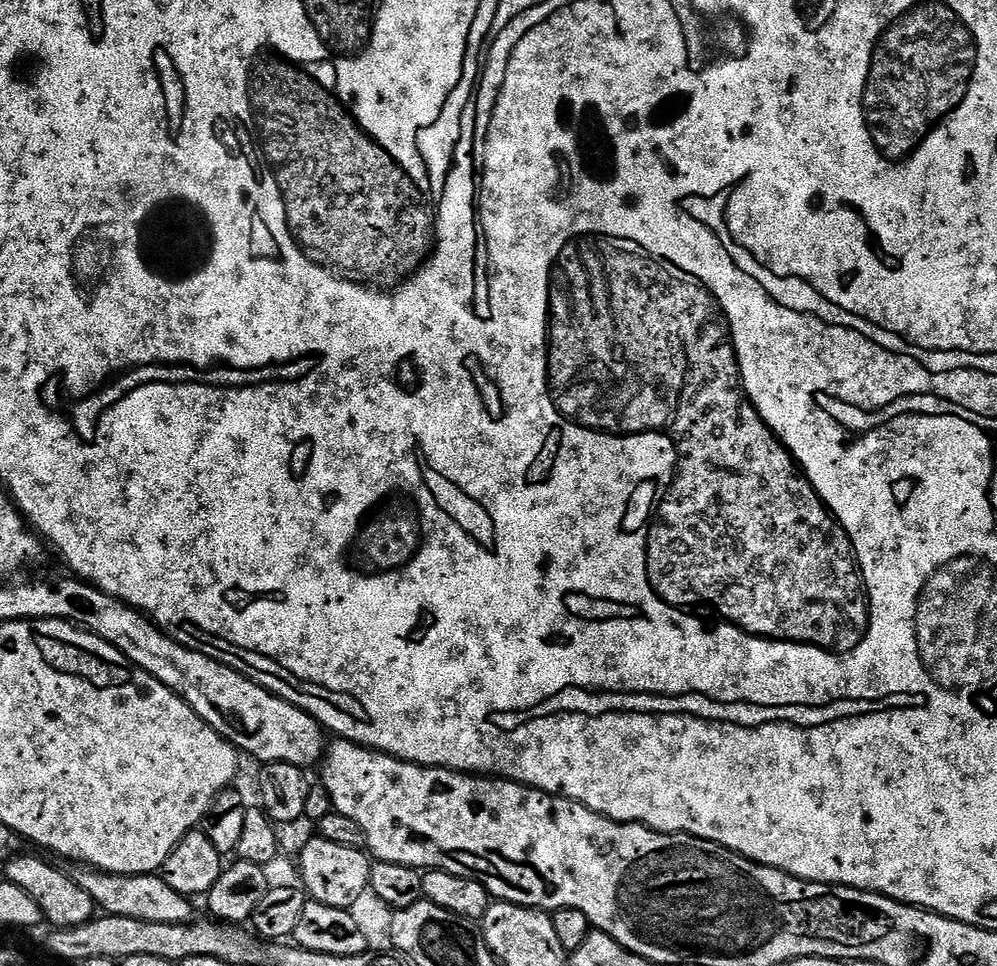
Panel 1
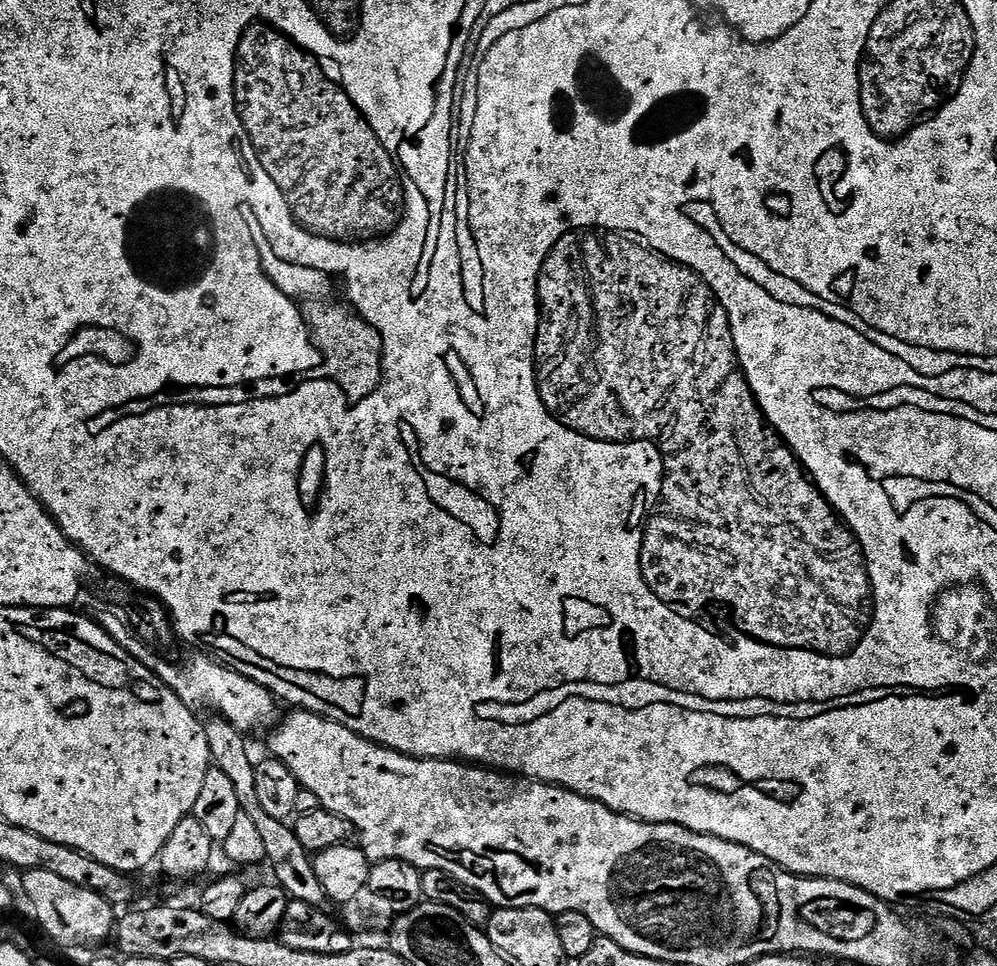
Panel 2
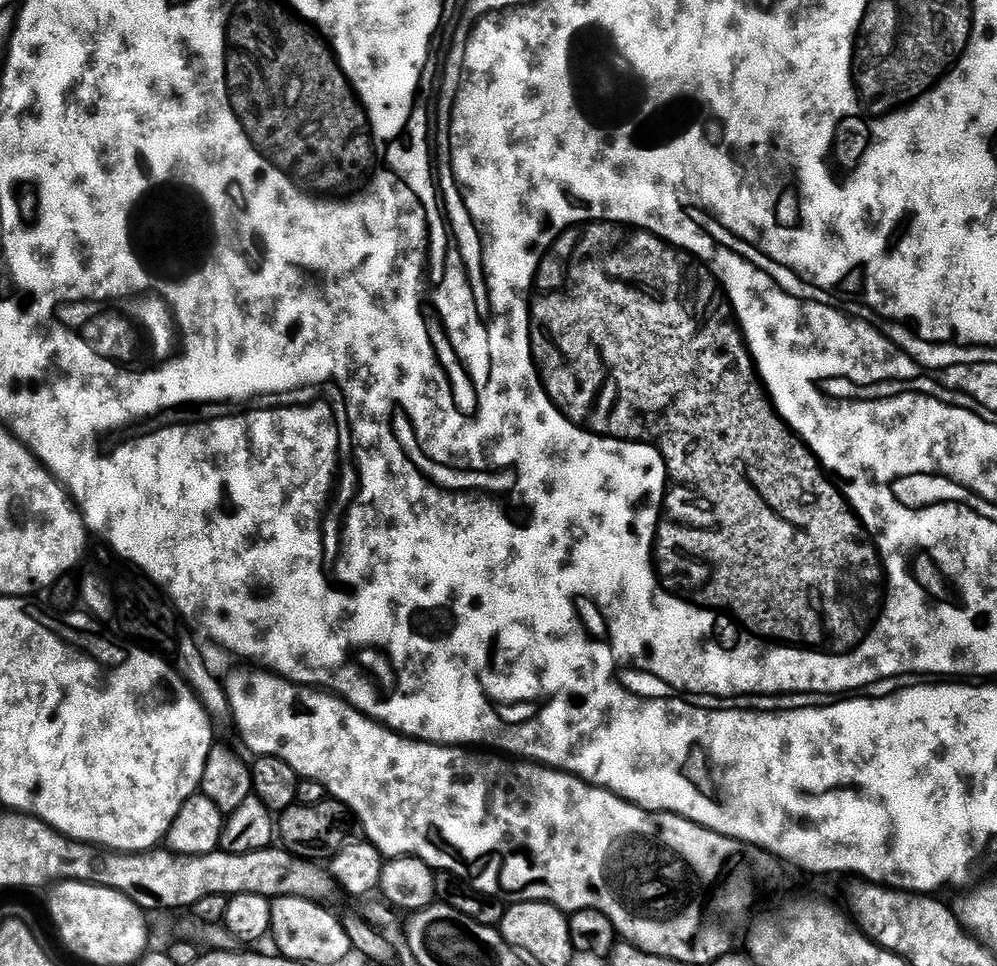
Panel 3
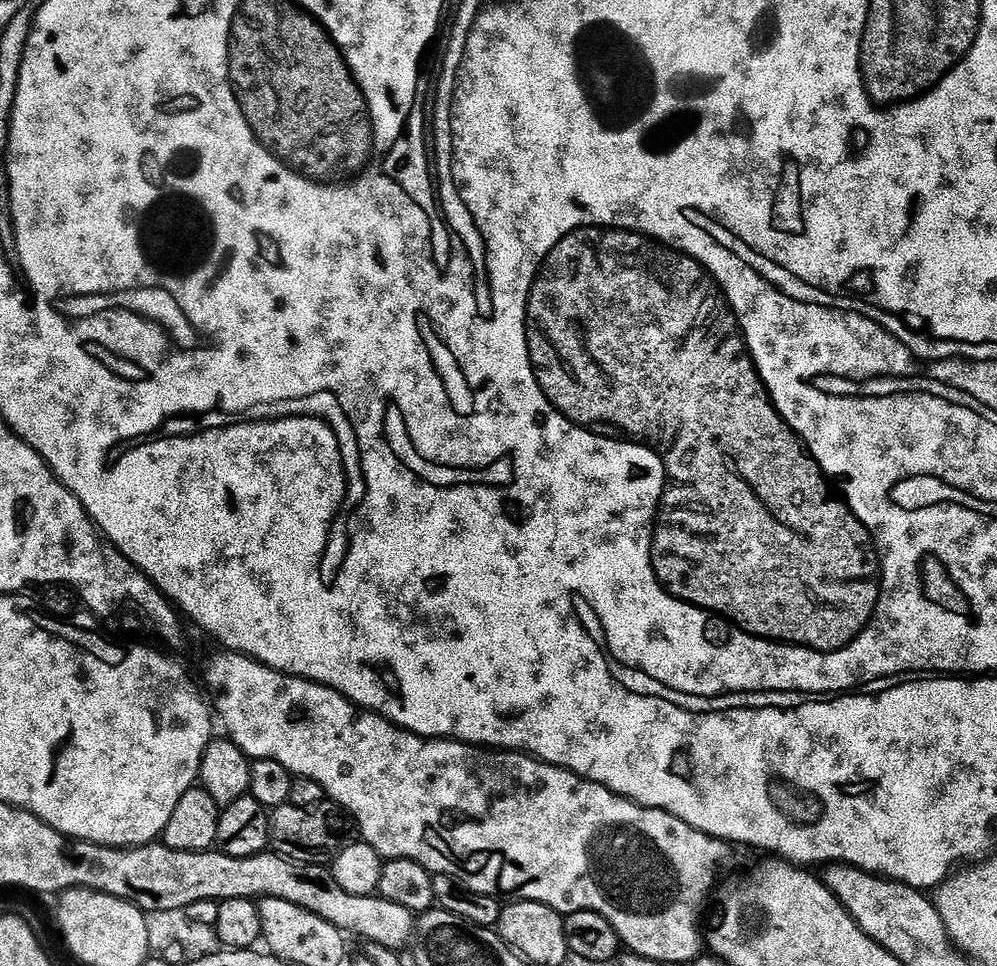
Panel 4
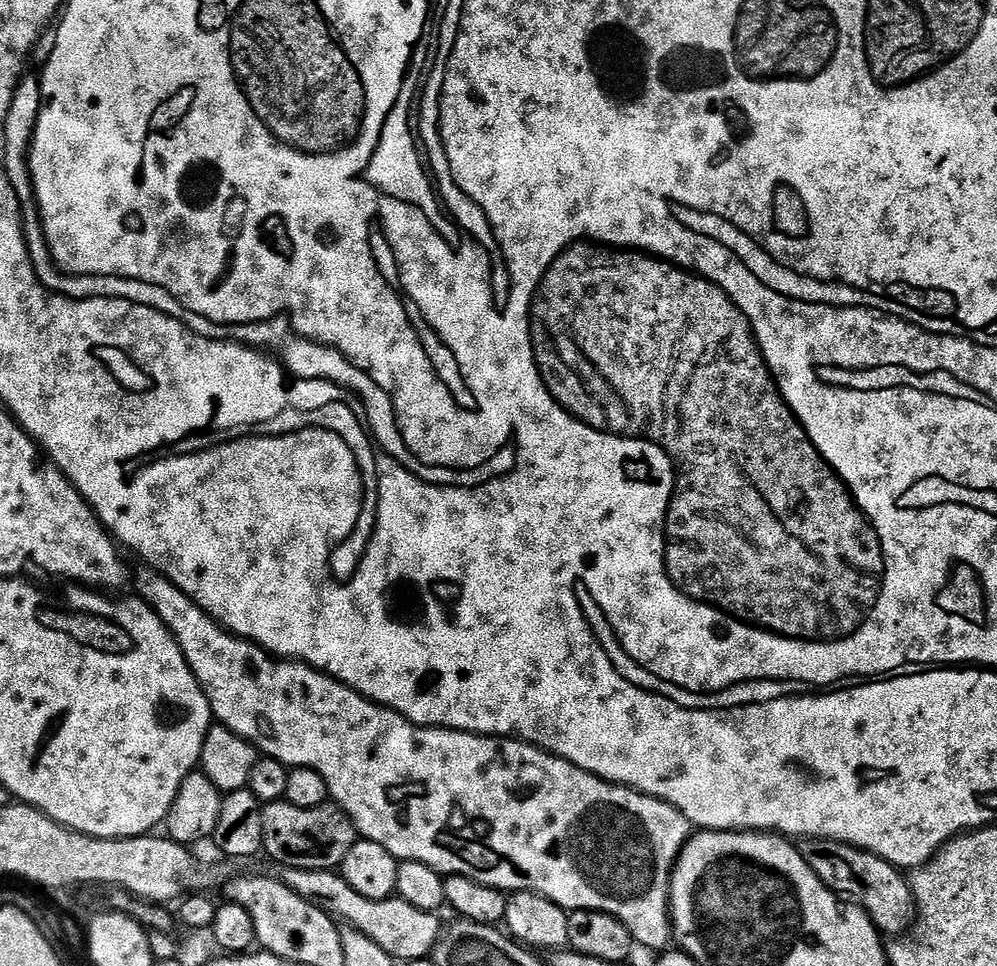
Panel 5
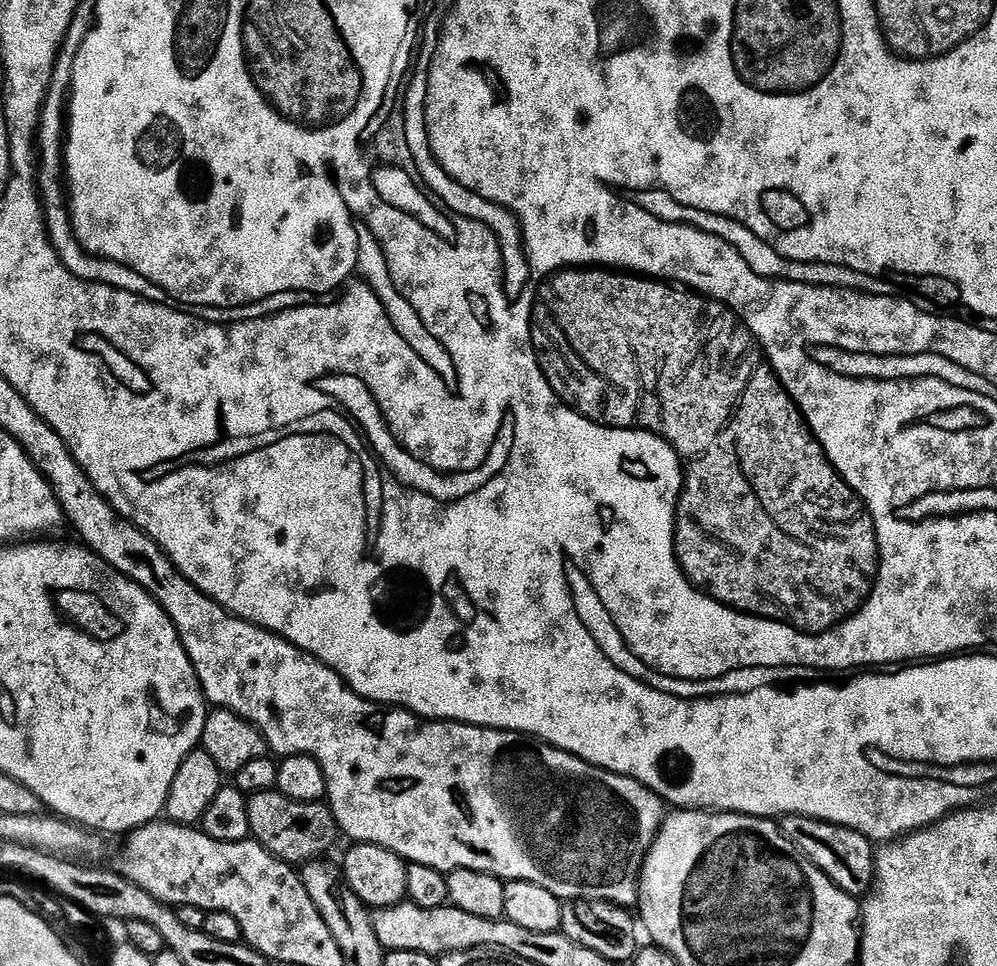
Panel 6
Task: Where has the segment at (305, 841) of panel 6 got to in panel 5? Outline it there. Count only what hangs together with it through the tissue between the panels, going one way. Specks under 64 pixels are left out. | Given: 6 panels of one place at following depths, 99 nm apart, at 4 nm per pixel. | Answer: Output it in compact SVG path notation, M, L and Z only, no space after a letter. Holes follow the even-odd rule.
M282 799L262 807L263 855L277 860L284 868L339 869L346 854L350 854L350 846L354 846L357 839L358 833L352 825L352 819L335 802L313 808L303 808L289 804L287 800Z

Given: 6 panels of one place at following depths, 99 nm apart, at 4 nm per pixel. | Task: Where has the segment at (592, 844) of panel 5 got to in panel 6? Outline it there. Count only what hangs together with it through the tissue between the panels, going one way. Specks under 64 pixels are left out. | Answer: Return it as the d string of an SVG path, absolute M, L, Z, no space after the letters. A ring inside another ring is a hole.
M111 506L96 508L96 520L88 520L88 524L80 524L78 528L84 528L79 539L87 547L91 548L96 555L101 556L111 568L116 569L117 572L133 580L136 584L141 584L159 602L164 613L172 619L180 635L182 646L188 651L190 662L200 680L204 699L209 705L225 708L228 712L233 712L241 716L242 719L249 720L264 736L269 749L277 757L313 756L318 762L318 766L322 766L322 774L326 774L328 779L326 803L334 814L337 829L343 835L345 832L350 838L349 841L358 844L377 844L398 854L408 864L430 866L445 874L461 868L462 870L485 872L505 882L509 880L534 882L538 886L542 886L542 890L550 890L550 894L554 894L562 902L604 900L608 904L631 909L639 901L640 870L644 867L644 859L648 857L648 852L652 849L657 834L660 833L660 826L666 815L665 801L655 796L646 786L642 786L636 780L631 780L628 776L619 776L606 771L605 768L595 768L590 762L586 762L566 750L558 750L549 744L541 744L531 738L525 738L519 732L503 732L497 728L479 728L473 724L457 724L454 720L425 720L423 716L417 716L407 708L393 708L359 696L345 684L344 679L333 668L328 668L309 652L303 652L288 640L283 640L281 636L276 636L265 628L251 624L249 620L242 620L239 616L229 614L218 602L214 602L209 596L199 592L175 568L172 559L145 532L134 527L123 516L119 516Z

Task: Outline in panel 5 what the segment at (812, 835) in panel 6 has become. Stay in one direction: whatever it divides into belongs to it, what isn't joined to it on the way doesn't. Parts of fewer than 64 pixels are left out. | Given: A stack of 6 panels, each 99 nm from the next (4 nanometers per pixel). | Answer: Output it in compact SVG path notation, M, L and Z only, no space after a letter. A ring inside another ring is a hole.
M804 838L799 841L798 847L802 858L810 870L818 874L820 881L837 897L847 898L857 904L868 915L877 932L889 932L889 937L896 938L913 927L916 901L912 899L912 885L901 869L861 848L833 840Z

